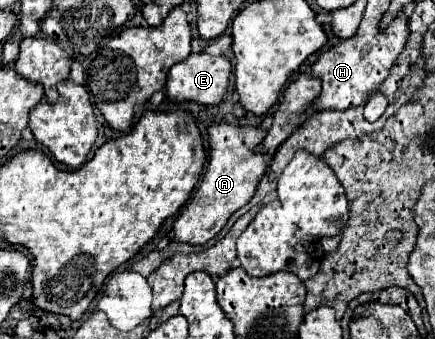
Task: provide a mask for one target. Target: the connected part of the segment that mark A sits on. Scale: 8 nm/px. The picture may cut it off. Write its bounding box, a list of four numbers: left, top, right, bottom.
[174,124,272,244]

